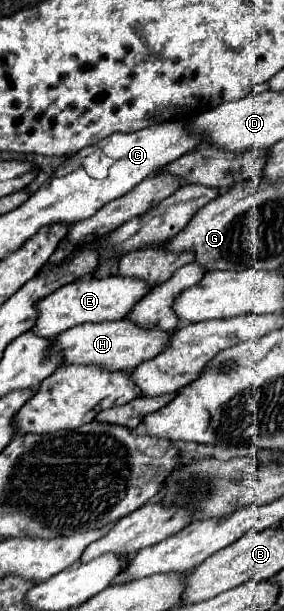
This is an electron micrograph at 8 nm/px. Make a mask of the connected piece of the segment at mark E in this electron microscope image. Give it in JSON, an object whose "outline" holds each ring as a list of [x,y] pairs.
{"outline":[[[106,276],[102,280],[76,280],[72,284],[66,284],[58,288],[58,292],[52,292],[50,296],[38,300],[34,304],[38,318],[34,326],[30,328],[32,334],[42,338],[54,338],[58,332],[64,332],[68,328],[86,324],[86,322],[106,322],[106,320],[122,320],[130,306],[134,306],[142,296],[146,296],[146,288],[138,284],[136,280],[122,280],[120,276]]]}

